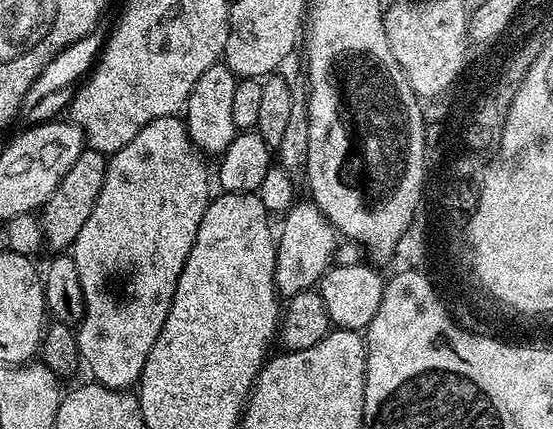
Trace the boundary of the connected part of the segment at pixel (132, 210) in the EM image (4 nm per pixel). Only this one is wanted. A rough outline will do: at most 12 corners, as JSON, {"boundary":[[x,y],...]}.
{"boundary":[[182,116],[110,154],[77,231],[79,355],[130,390],[207,210]]}

